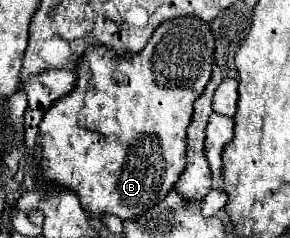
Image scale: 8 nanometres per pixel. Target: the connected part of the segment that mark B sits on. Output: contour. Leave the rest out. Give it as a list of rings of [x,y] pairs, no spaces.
[[[180,17],[174,21],[168,21],[164,25],[160,25],[154,35],[150,37],[148,45],[132,55],[132,53],[116,53],[110,51],[106,47],[90,47],[84,57],[80,59],[78,65],[78,79],[76,79],[76,87],[72,89],[70,95],[62,97],[60,101],[56,101],[44,115],[42,123],[40,123],[40,131],[36,137],[36,145],[40,147],[40,159],[36,159],[36,165],[40,167],[40,183],[44,185],[52,185],[52,187],[62,187],[62,189],[70,189],[78,195],[82,209],[90,215],[90,217],[102,217],[102,215],[116,215],[122,221],[126,219],[136,219],[140,217],[144,211],[152,209],[156,203],[160,203],[176,185],[176,179],[182,175],[184,167],[186,167],[186,127],[192,119],[192,111],[194,111],[194,101],[202,95],[206,83],[210,81],[210,73],[212,73],[212,57],[214,57],[214,37],[210,31],[210,25],[206,25],[204,21],[196,19],[196,17]]]

